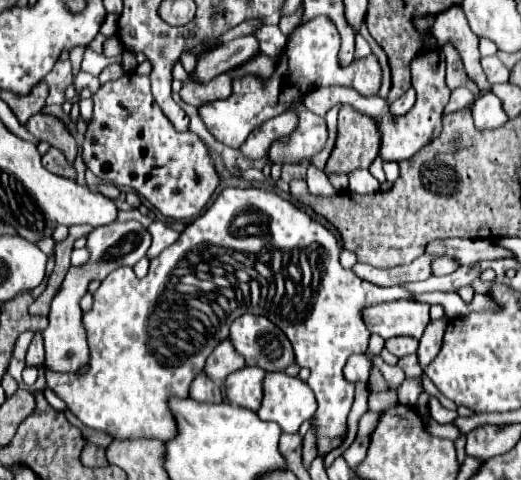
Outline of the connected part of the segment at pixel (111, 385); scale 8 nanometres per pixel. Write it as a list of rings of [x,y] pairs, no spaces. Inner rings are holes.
[[[223,188],[215,202],[195,218],[179,236],[175,244],[165,248],[157,258],[151,260],[149,272],[145,278],[137,278],[133,268],[117,268],[113,270],[93,294],[93,308],[83,314],[83,324],[87,330],[89,342],[89,372],[85,376],[77,374],[47,374],[47,386],[67,404],[67,408],[89,428],[111,434],[117,440],[123,438],[159,438],[161,442],[169,442],[177,438],[179,428],[175,416],[171,414],[169,400],[171,398],[189,398],[189,386],[195,376],[203,370],[203,364],[211,350],[229,336],[229,326],[235,318],[245,312],[263,314],[275,326],[279,326],[293,344],[295,362],[301,368],[309,368],[311,376],[307,380],[309,388],[317,398],[317,412],[313,416],[313,426],[317,428],[317,446],[319,454],[325,456],[333,448],[341,444],[341,436],[347,432],[347,414],[353,404],[353,382],[343,376],[343,366],[351,354],[361,354],[367,348],[371,332],[363,322],[363,310],[367,306],[375,306],[389,300],[419,300],[427,304],[445,306],[445,314],[449,318],[459,318],[471,312],[493,310],[493,300],[487,294],[475,294],[471,304],[465,304],[459,294],[449,292],[431,292],[431,294],[409,294],[401,286],[381,288],[371,282],[361,280],[353,270],[345,270],[339,264],[339,244],[333,232],[315,222],[303,210],[293,206],[289,200],[281,196],[261,190],[261,188]],[[223,254],[233,256],[231,270],[227,272],[223,266]],[[257,262],[265,262],[269,274],[257,270]],[[237,268],[247,270],[247,284],[231,284],[229,276],[237,274]],[[183,274],[211,274],[211,276],[227,276],[227,288],[203,290],[203,288],[187,288],[181,286]]]

